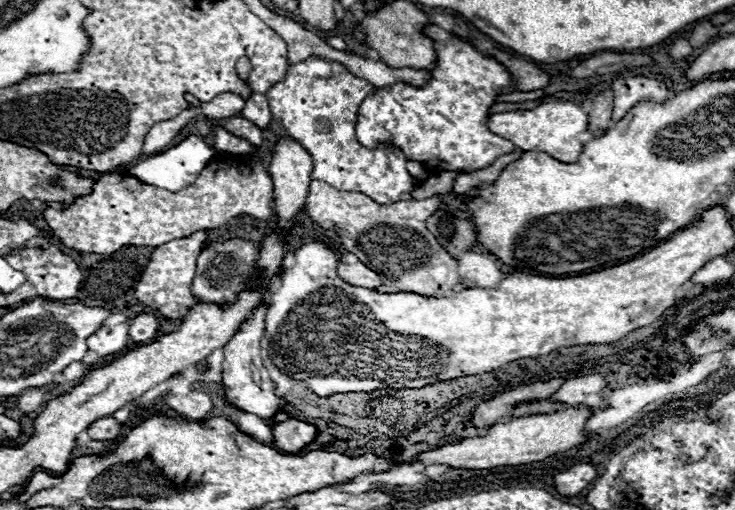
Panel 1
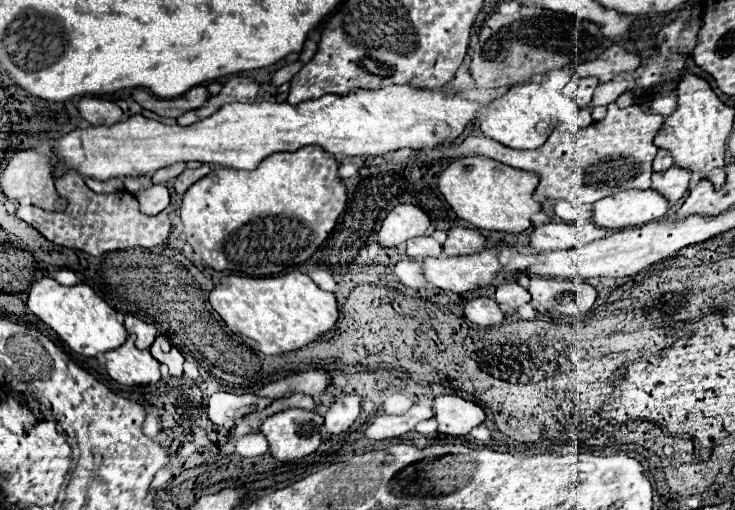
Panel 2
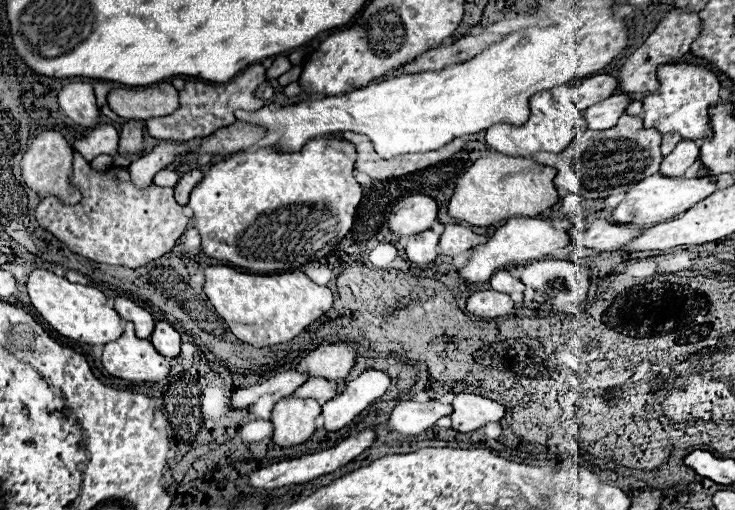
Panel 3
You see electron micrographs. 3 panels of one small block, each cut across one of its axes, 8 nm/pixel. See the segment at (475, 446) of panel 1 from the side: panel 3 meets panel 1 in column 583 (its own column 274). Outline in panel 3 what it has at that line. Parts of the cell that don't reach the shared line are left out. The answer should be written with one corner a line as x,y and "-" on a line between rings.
284,398
280,400
272,410
272,424
274,434
272,442
278,446
296,446
306,442
316,426
314,420
322,414
322,408
318,402
312,402
312,398

